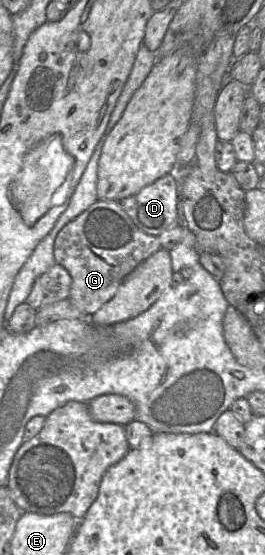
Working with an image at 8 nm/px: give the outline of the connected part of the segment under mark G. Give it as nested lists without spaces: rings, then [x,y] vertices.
[[[97,200],[67,223],[54,242],[54,258],[71,276],[68,299],[86,315],[92,315],[116,294],[123,280],[143,261],[161,248],[158,236],[146,234],[131,220],[119,201]]]

